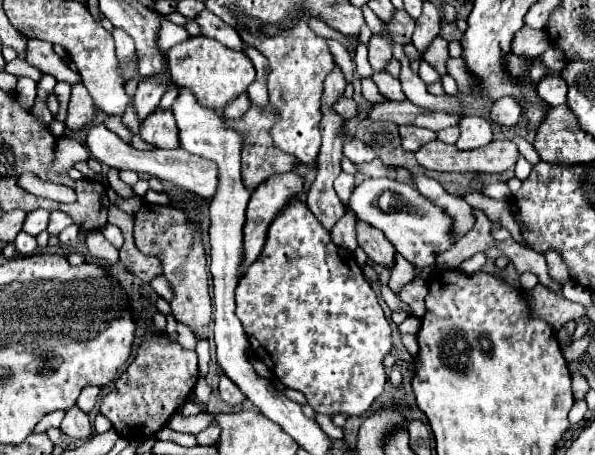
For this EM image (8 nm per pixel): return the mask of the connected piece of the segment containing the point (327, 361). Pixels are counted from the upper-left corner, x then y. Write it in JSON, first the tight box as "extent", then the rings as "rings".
{"extent":[237,199,393,417],"rings":[[[293,199],[277,215],[275,223],[271,223],[269,235],[267,235],[267,241],[265,241],[265,247],[263,247],[259,259],[253,265],[247,267],[243,279],[239,281],[239,285],[237,285],[237,317],[241,319],[243,327],[247,331],[247,337],[249,337],[249,343],[251,343],[251,351],[255,353],[255,357],[259,361],[263,361],[285,387],[301,391],[307,397],[307,403],[313,407],[315,413],[323,413],[323,415],[329,415],[329,417],[333,417],[337,413],[343,413],[347,417],[351,417],[351,415],[363,415],[373,405],[373,401],[379,397],[379,393],[383,391],[383,385],[385,385],[383,357],[387,353],[391,353],[391,347],[393,345],[391,345],[391,329],[389,329],[389,323],[387,323],[387,319],[383,315],[383,309],[381,309],[381,305],[377,301],[377,295],[371,289],[369,281],[365,279],[361,267],[357,265],[353,251],[347,251],[343,247],[335,247],[335,243],[331,241],[329,231],[315,219],[315,215],[299,199]]]}

